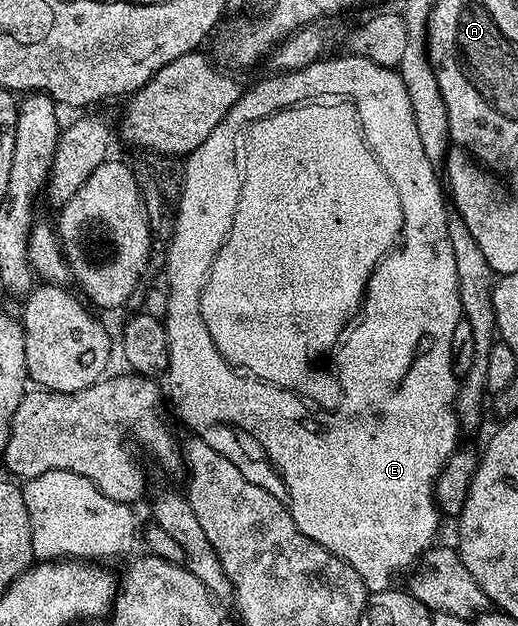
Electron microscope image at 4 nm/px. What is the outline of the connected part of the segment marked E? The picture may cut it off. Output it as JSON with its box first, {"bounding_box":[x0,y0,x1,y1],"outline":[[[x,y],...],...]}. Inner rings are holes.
{"bounding_box":[165,56,463,594],"outline":[[[328,56],[326,59],[315,61],[304,69],[295,69],[291,73],[275,71],[270,75],[263,75],[258,78],[259,82],[263,85],[263,89],[265,87],[267,89],[269,87],[271,89],[273,87],[279,89],[281,91],[281,99],[279,101],[281,103],[290,103],[291,106],[304,104],[301,95],[307,89],[339,89],[339,99],[346,99],[350,104],[355,106],[355,116],[359,119],[359,128],[363,131],[363,137],[373,151],[377,163],[381,163],[385,175],[389,175],[393,187],[397,187],[397,199],[401,199],[401,211],[403,212],[404,221],[401,244],[398,246],[397,251],[384,257],[376,265],[375,270],[371,272],[371,277],[367,281],[367,291],[363,295],[363,304],[354,318],[353,324],[346,330],[345,336],[337,345],[337,354],[339,353],[337,376],[342,386],[342,405],[334,411],[318,413],[313,411],[312,406],[308,402],[297,399],[295,394],[290,393],[287,389],[278,389],[276,385],[269,385],[262,379],[256,379],[250,375],[244,375],[242,372],[236,371],[221,355],[221,351],[217,351],[217,347],[213,343],[213,339],[201,319],[197,281],[195,285],[195,273],[206,275],[210,271],[212,263],[215,262],[215,256],[221,251],[221,247],[233,227],[233,215],[237,211],[237,203],[241,195],[241,175],[215,175],[215,145],[217,145],[215,139],[209,139],[209,141],[201,143],[201,147],[197,147],[194,151],[187,154],[183,166],[181,199],[179,200],[178,209],[173,214],[175,228],[171,230],[171,242],[167,248],[167,263],[165,266],[165,280],[167,283],[167,315],[165,324],[167,327],[167,338],[169,339],[169,367],[165,374],[165,381],[171,384],[171,397],[169,393],[170,404],[171,401],[175,404],[175,409],[179,412],[180,419],[191,428],[190,432],[194,436],[201,438],[205,443],[209,443],[209,447],[213,447],[213,451],[225,455],[225,459],[229,459],[229,463],[233,463],[233,467],[237,467],[237,471],[241,471],[241,475],[245,475],[245,479],[249,479],[249,483],[257,483],[257,487],[265,487],[265,491],[269,491],[269,495],[276,497],[289,511],[289,515],[293,515],[293,523],[297,523],[297,527],[302,533],[309,535],[309,539],[321,543],[321,547],[325,547],[333,555],[337,555],[337,559],[341,559],[346,565],[353,567],[353,571],[357,571],[357,575],[363,581],[363,586],[366,587],[368,594],[373,594],[382,589],[392,588],[394,581],[391,580],[398,573],[405,572],[404,574],[406,574],[416,564],[414,561],[418,557],[420,560],[426,554],[427,550],[436,544],[435,536],[439,533],[441,514],[439,508],[435,506],[435,480],[441,471],[441,467],[445,467],[445,463],[451,458],[452,453],[455,452],[457,446],[460,444],[459,437],[461,438],[459,420],[457,419],[457,411],[455,410],[455,400],[457,399],[460,378],[457,376],[457,373],[455,377],[457,369],[453,364],[451,344],[453,343],[453,327],[457,327],[457,323],[463,317],[463,308],[461,307],[459,280],[457,279],[457,262],[453,260],[453,243],[449,243],[449,223],[447,222],[449,201],[445,196],[445,189],[441,184],[441,177],[437,172],[437,166],[429,163],[424,149],[421,148],[421,138],[417,136],[417,119],[413,119],[413,106],[409,103],[409,91],[401,79],[401,75],[395,69],[378,65],[364,57],[346,56]],[[295,81],[301,85],[301,87],[297,87],[297,91],[293,91],[293,83]]]}

